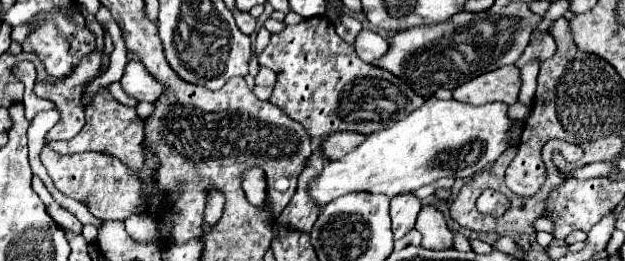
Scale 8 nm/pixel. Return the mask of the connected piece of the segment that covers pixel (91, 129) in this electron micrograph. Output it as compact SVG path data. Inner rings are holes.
M103 87L85 107L85 127L71 141L53 141L49 145L57 153L103 151L121 159L121 163L127 165L131 171L137 171L143 167L143 121L139 119L135 107L121 105L117 99L113 99L109 89Z

